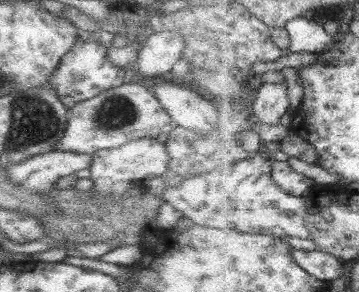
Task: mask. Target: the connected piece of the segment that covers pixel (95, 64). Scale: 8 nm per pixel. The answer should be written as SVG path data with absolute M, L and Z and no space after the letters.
M76 38L70 50L67 50L58 61L56 70L50 75L49 83L57 99L69 109L77 102L85 101L103 90L118 86L122 83L122 79L118 78L118 67L107 59L106 48L94 40Z

